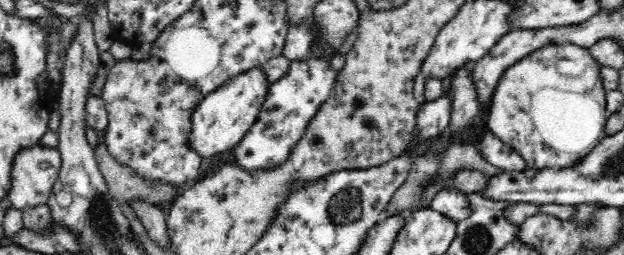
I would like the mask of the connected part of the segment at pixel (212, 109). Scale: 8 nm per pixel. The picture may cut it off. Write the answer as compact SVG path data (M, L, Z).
M261 66L241 72L224 82L216 91L205 96L192 114L190 145L203 158L233 151L245 133L257 122L270 82Z

